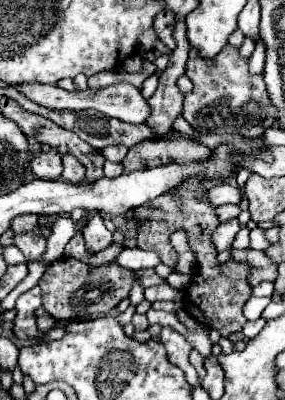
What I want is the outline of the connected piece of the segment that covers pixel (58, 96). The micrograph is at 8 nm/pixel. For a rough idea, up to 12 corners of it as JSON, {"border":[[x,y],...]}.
{"border":[[128,81],[64,91],[20,85],[30,101],[52,109],[96,109],[144,123],[148,101]]}

